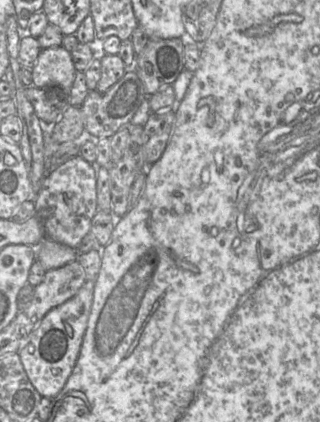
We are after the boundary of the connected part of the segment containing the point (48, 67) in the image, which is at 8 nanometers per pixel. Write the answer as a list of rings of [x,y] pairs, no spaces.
[[[62,45],[42,49],[32,68],[33,85],[37,88],[59,88],[69,92],[76,71],[71,53]]]

